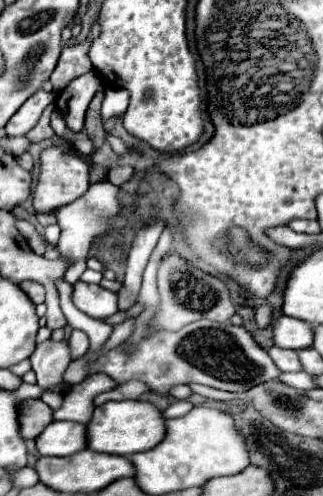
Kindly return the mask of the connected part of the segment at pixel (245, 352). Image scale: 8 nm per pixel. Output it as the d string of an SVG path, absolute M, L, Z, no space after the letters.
M165 229L155 251L149 257L147 269L143 273L143 287L139 293L139 303L145 305L143 313L137 317L135 333L129 337L127 343L135 345L137 349L127 355L123 347L115 347L109 353L101 355L95 363L91 363L91 373L107 373L119 385L131 379L139 379L161 395L169 395L169 389L179 383L201 383L207 387L215 387L221 391L243 393L257 383L265 383L277 379L281 371L271 361L265 349L255 343L251 333L245 327L235 327L231 323L215 323L209 319L193 321L179 331L151 331L149 323L157 315L159 309L159 293L157 293L157 269L163 257L171 247L171 229Z

